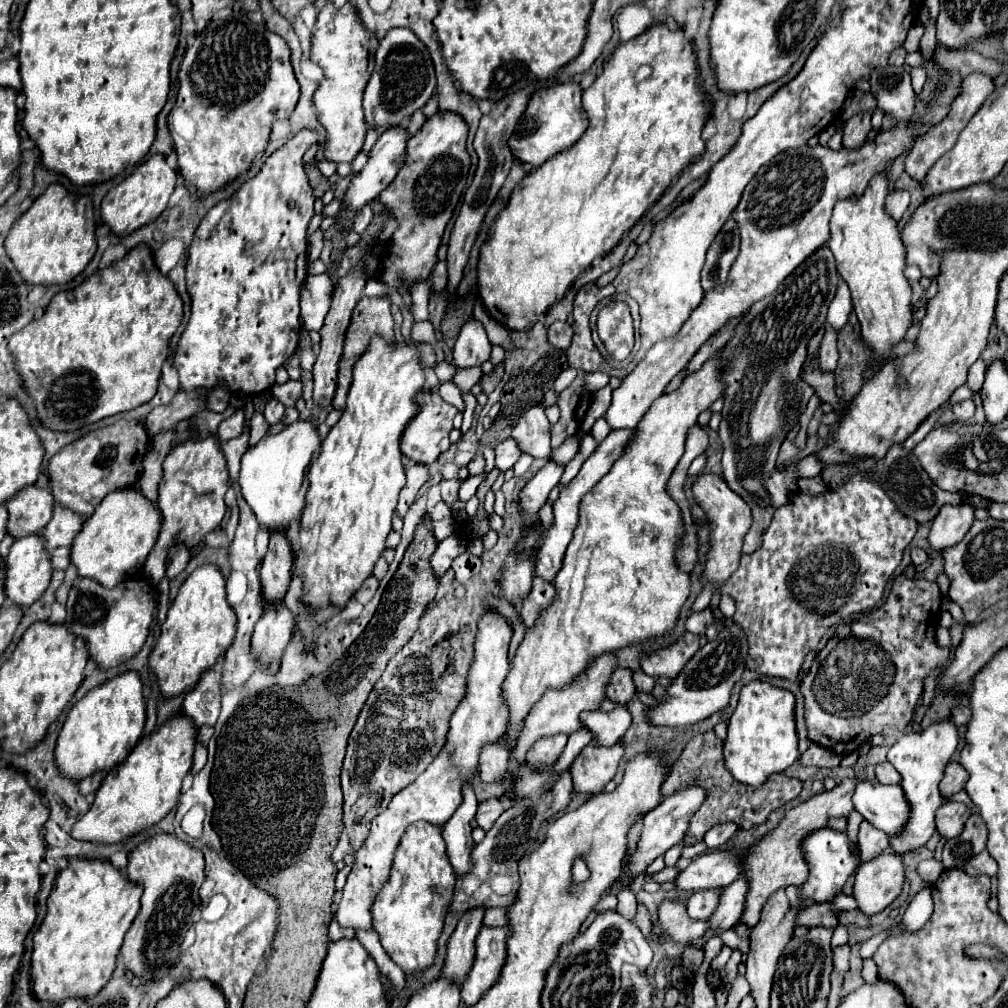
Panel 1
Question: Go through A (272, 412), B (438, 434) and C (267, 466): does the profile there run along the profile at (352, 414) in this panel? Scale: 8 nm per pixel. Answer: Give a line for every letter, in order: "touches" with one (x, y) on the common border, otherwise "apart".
A: apart
B: touches (409, 422)
C: touches (318, 454)

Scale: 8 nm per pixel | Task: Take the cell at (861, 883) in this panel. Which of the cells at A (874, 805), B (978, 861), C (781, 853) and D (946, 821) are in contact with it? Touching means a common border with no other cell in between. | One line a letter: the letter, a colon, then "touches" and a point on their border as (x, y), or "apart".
A: apart
B: apart
C: apart
D: apart

